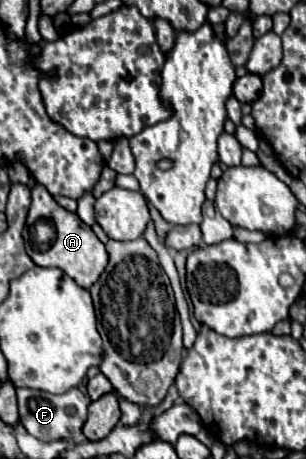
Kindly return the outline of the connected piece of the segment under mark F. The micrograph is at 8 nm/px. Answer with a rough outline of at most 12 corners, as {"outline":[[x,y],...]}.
{"outline":[[18,388],[20,422],[42,442],[82,440],[90,400]]}

